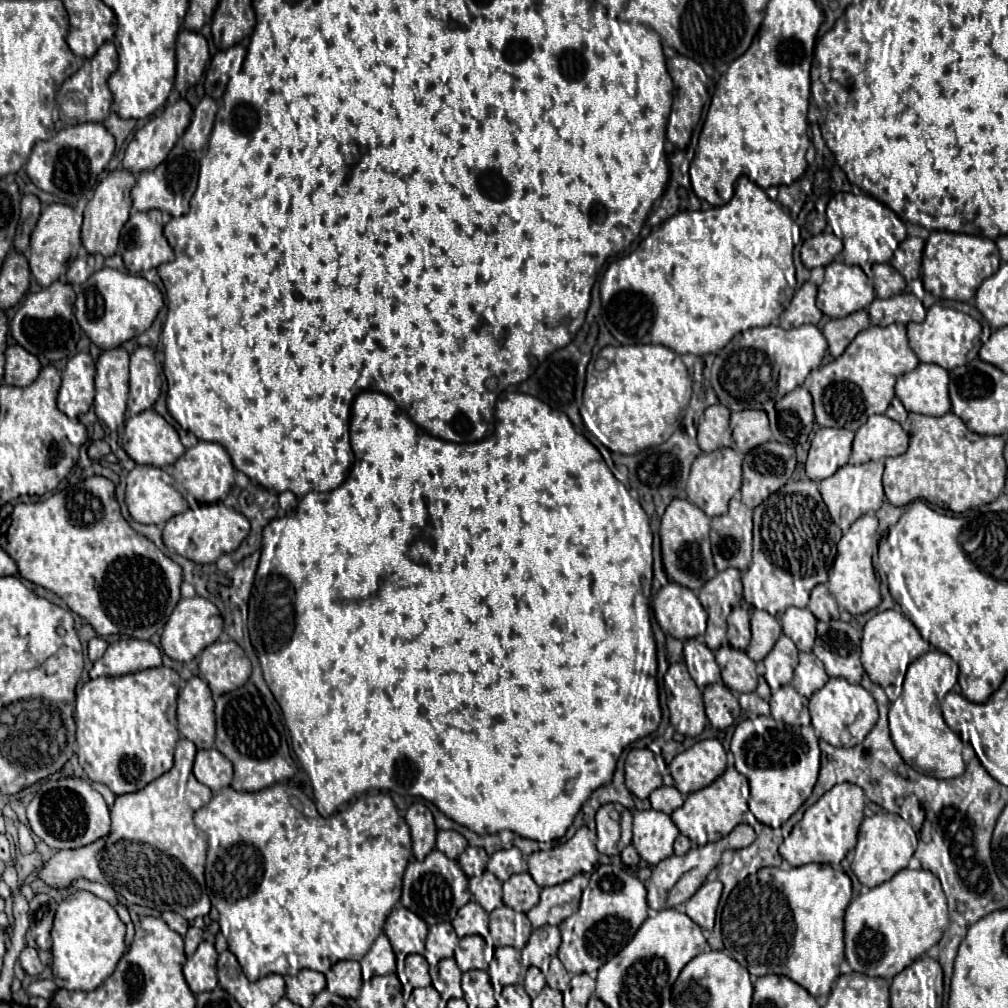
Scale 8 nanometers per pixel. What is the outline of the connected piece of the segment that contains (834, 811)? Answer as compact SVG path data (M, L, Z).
M844 782L828 790L816 804L812 804L802 820L792 828L790 836L780 846L780 856L790 866L802 866L810 862L826 862L838 866L846 852L856 846L860 822L864 818L864 792L860 786Z

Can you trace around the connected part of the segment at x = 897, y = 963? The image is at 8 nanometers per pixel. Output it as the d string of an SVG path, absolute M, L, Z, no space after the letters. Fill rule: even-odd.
M900 870L888 882L864 890L846 908L846 960L854 972L892 980L900 970L940 942L950 926L940 880L928 870Z

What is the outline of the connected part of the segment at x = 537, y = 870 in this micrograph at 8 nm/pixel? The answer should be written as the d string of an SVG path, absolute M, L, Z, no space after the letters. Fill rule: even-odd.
M582 826L568 842L548 850L534 852L528 858L528 872L540 888L562 884L576 874L590 872L598 862L596 832Z

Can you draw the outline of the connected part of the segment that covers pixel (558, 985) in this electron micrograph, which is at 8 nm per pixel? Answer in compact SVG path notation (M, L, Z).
M554 956L552 962L550 962L550 970L548 970L548 974L546 974L546 982L548 982L548 986L564 992L564 986L568 986L570 978L572 978L572 974L568 974L568 970L564 970L562 962Z

